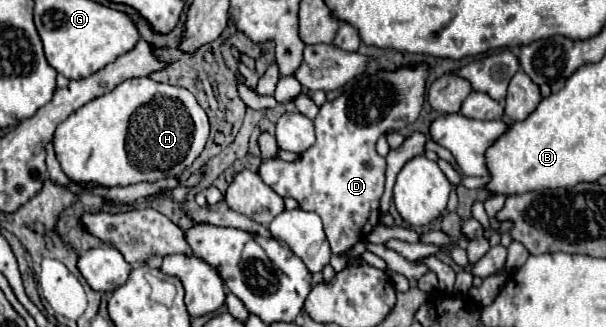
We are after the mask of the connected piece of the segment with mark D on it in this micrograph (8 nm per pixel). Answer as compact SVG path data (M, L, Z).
M425 65L401 67L397 71L379 71L375 75L361 75L351 85L347 85L337 99L327 101L319 109L315 117L317 143L301 155L299 163L287 163L283 159L263 161L259 177L281 197L293 197L301 209L313 211L323 219L323 227L335 255L349 255L351 247L357 241L365 239L379 223L379 199L385 187L385 159L377 155L375 143L381 135L411 125L419 117L425 99L425 81Z

